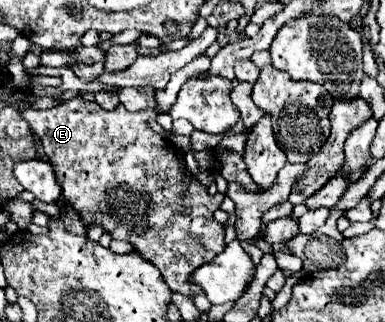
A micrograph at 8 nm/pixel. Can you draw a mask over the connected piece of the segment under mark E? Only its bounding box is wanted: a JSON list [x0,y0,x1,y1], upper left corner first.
[22,98,226,298]

